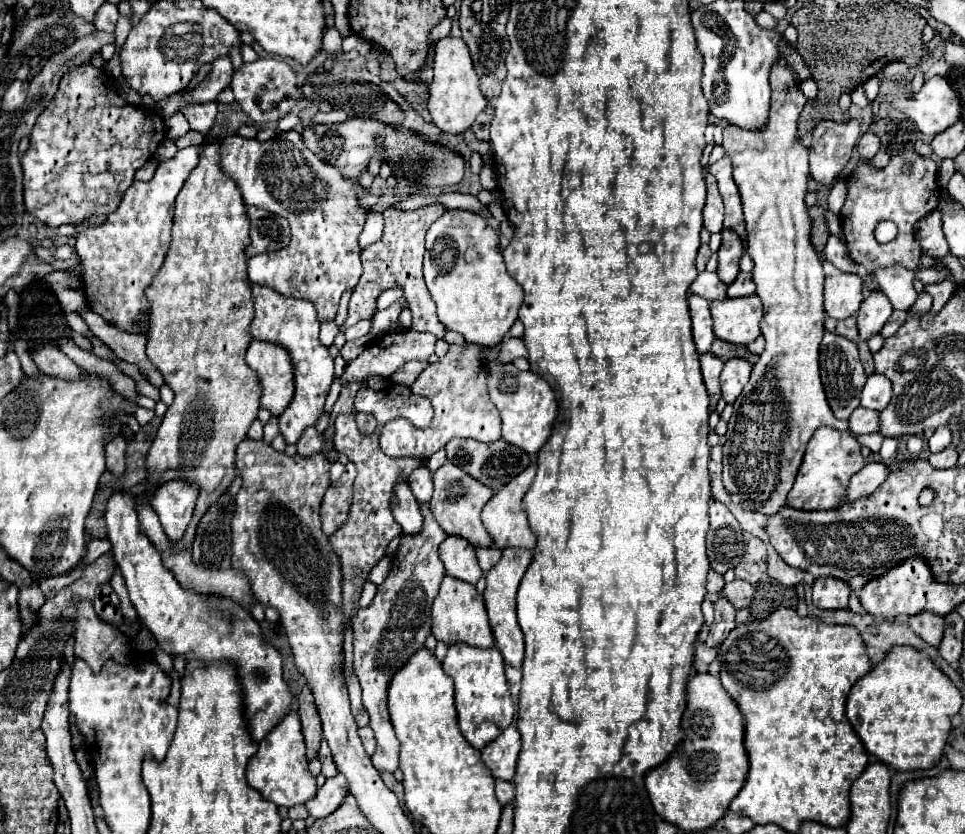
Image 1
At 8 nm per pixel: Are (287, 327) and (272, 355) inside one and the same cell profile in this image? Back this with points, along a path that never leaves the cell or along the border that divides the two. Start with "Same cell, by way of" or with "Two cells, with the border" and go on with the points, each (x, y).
Two cells, with the border (252, 340), (276, 343), (278, 346), (284, 347), (290, 355), (290, 362), (293, 364), (294, 393), (289, 406), (279, 416)

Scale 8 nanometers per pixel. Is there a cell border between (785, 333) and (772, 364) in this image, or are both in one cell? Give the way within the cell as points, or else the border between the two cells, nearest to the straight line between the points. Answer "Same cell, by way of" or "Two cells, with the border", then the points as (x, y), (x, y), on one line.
Same cell, by way of (788, 360)

